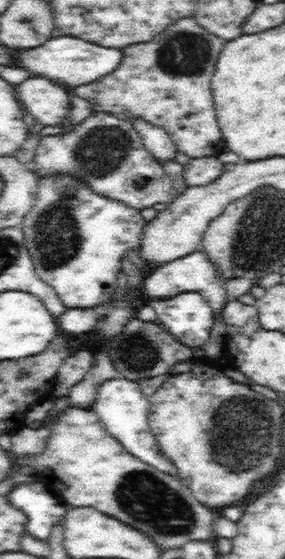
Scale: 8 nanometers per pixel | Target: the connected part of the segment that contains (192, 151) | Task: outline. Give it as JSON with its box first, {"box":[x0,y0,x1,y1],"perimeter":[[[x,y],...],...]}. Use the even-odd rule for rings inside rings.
{"box":[68,16,225,158],"perimeter":[[[193,16],[180,18],[150,42],[123,47],[123,64],[118,70],[103,76],[97,82],[78,84],[69,89],[68,95],[94,102],[95,110],[108,113],[125,112],[125,114],[138,114],[142,118],[147,118],[167,131],[175,148],[187,154],[189,158],[217,156],[224,146],[217,125],[210,82],[225,41],[200,26]]]}

